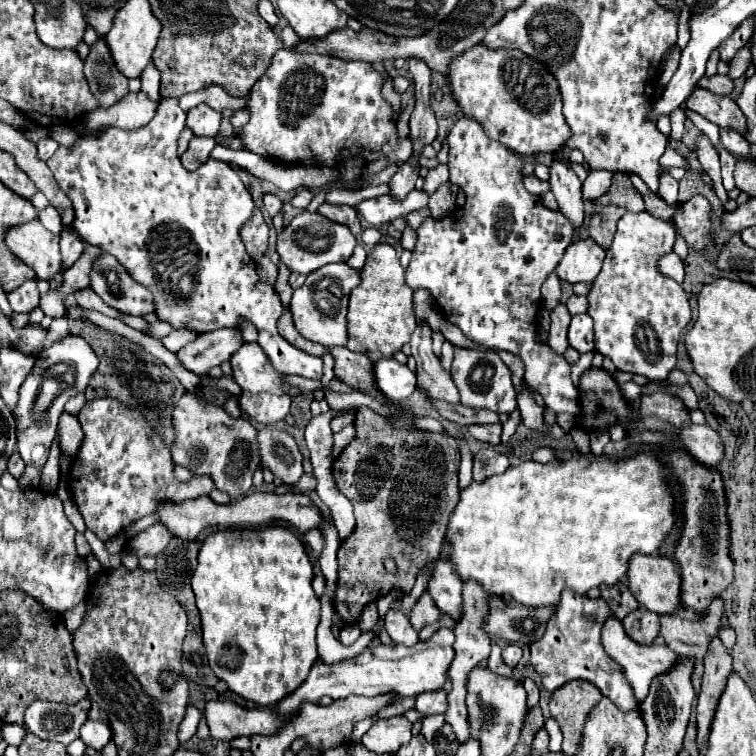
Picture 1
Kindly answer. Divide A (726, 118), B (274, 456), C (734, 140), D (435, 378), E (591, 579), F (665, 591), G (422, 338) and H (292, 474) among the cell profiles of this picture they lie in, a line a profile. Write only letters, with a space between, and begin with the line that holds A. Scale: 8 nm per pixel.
A
B H
C
D G
E
F

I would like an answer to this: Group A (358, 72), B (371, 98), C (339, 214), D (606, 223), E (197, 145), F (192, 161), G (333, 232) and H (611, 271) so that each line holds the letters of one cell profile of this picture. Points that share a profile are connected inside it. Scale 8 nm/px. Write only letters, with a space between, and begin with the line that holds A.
A B
C
D
E F
G
H

